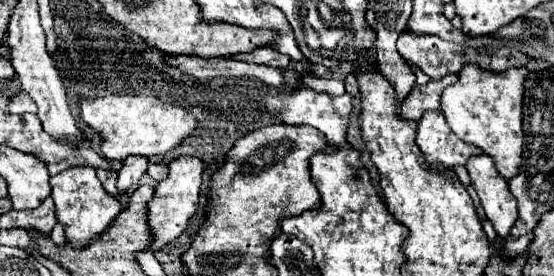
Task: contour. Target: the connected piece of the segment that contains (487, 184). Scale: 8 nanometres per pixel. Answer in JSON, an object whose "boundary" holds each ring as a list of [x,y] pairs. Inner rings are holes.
{"boundary":[[[476,155],[468,159],[466,169],[472,179],[472,187],[476,189],[482,207],[486,211],[486,217],[494,225],[496,233],[504,239],[514,221],[516,221],[516,199],[508,191],[508,183],[500,179],[500,173],[496,171],[492,159],[488,155]]]}

